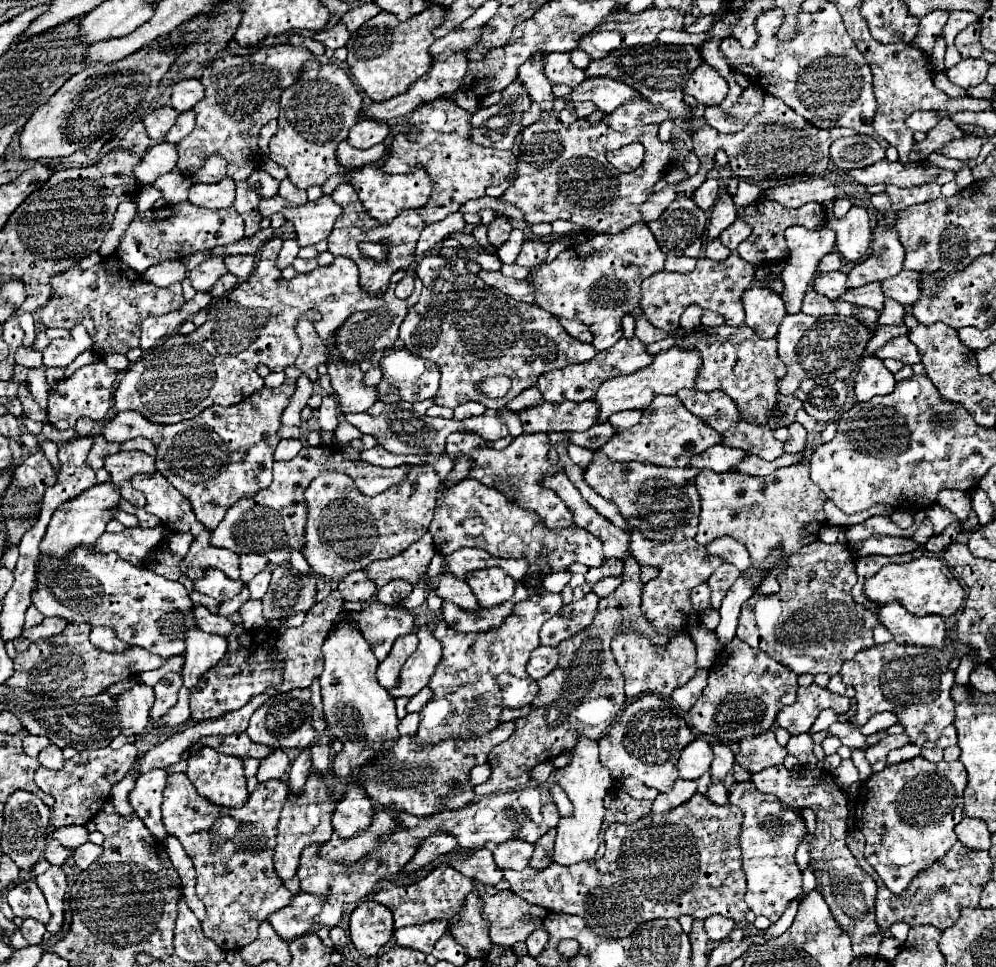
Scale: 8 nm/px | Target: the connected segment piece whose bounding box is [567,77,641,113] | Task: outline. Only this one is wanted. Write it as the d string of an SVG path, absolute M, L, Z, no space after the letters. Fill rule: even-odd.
M591 77L591 79L585 79L581 85L577 85L567 99L593 101L599 111L613 113L619 105L631 99L641 99L641 95L635 89L623 85L621 81L615 81L609 77Z

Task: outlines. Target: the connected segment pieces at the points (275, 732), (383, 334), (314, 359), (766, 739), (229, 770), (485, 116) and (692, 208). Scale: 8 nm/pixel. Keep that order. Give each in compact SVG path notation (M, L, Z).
M293 689L291 693L277 693L275 697L269 697L265 705L261 705L249 721L247 735L253 743L263 743L269 747L279 747L279 749L297 749L305 751L311 747L315 741L315 731L311 727L311 695L309 689Z
M405 271L393 273L393 277L391 277L391 281L389 281L389 287L387 287L387 293L385 293L385 305L383 305L381 309L365 311L365 313L353 313L353 315L335 331L335 343L337 343L337 349L339 349L339 357L343 357L343 363L347 363L347 365L357 365L357 363L361 363L361 361L371 359L371 355L373 355L375 351L393 347L393 343L395 343L395 339L397 339L397 333L399 333L399 325L401 325L401 321L403 321L405 315L407 315L407 301L397 299L395 293L393 293L397 281L399 281L403 275L405 275Z
M318 312L312 314L307 313L299 319L297 323L297 335L301 339L301 353L295 361L295 367L305 373L311 381L319 378L317 368L321 363L329 361L329 347L325 345L325 341L321 341L319 333L315 331L315 323L321 320L321 314Z
M769 729L759 737L747 737L747 741L741 741L741 753L737 755L737 761L747 771L757 773L767 767L781 765L785 757L787 757L787 749L777 743L775 733Z
M203 747L197 755L189 757L187 777L211 803L241 807L247 801L247 787L243 763L239 757L217 753Z
M515 79L501 91L501 103L479 109L471 117L471 139L475 139L475 143L495 149L513 149L515 139L521 133L523 113L531 107L529 93L521 91L525 89Z
M679 195L657 221L647 223L665 255L701 255L701 237L705 231L707 213L687 195Z

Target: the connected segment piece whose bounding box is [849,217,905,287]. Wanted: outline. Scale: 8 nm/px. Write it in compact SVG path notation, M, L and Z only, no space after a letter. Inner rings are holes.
M893 217L881 219L881 225L877 225L873 233L871 255L849 271L849 287L863 287L895 277L903 269L903 255L905 249L893 231Z

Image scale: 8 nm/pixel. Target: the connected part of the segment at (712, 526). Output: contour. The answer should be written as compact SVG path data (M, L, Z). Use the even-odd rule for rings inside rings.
M795 463L783 467L767 477L753 477L739 471L715 473L709 469L699 471L695 479L701 497L701 523L695 541L707 545L715 537L735 537L751 553L751 561L765 577L777 579L785 569L787 561L801 547L819 539L821 527L825 527L823 497L821 489L809 479L809 467L805 463ZM773 551L781 551L783 561L771 569L763 569L763 563Z

